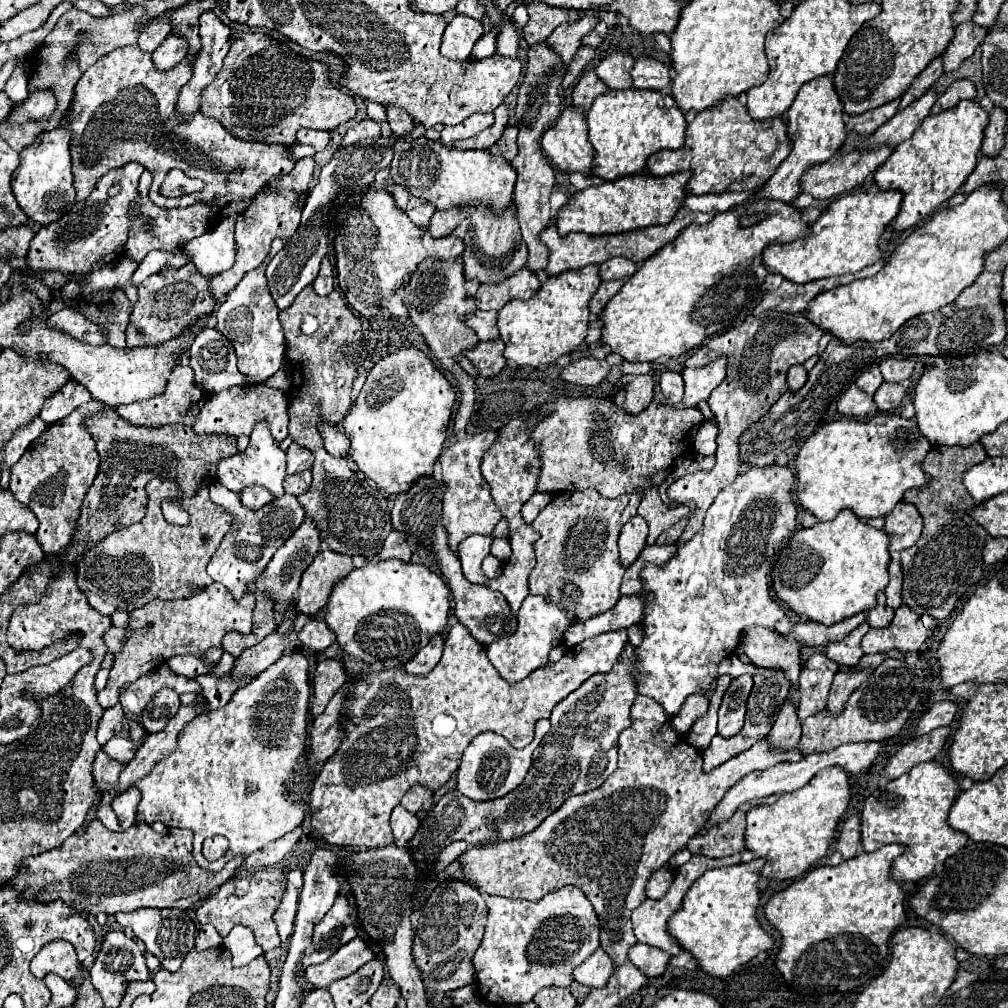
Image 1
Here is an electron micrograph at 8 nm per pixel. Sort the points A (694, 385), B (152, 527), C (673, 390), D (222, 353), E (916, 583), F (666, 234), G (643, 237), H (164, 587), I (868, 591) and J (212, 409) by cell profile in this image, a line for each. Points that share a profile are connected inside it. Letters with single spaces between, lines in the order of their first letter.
A
B H
C
D
E
F G
I
J

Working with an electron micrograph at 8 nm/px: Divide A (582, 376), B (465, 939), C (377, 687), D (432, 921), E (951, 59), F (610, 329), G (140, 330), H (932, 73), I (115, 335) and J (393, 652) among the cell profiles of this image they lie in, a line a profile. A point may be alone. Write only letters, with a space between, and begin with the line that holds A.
A
B D
C
E
F
G
H
I
J

